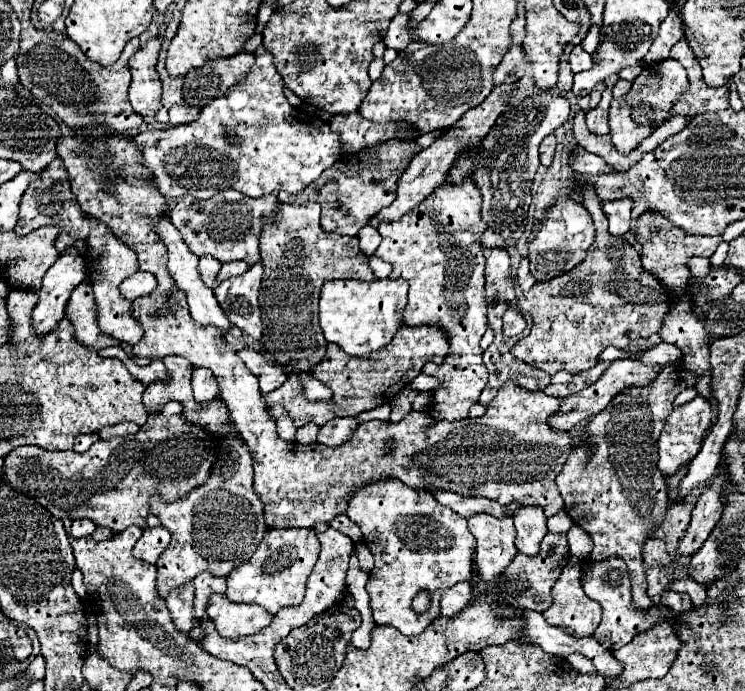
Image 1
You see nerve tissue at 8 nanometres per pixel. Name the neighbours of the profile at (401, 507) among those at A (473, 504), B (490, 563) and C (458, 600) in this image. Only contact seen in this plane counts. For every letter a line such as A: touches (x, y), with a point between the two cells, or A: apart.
A: touches (447, 505)
B: touches (475, 548)
C: touches (448, 589)

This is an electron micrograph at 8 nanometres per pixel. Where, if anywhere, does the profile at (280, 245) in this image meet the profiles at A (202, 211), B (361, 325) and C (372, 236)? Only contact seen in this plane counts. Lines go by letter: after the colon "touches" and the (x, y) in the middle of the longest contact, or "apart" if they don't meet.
A: touches (262, 231)
B: touches (319, 294)
C: touches (360, 247)

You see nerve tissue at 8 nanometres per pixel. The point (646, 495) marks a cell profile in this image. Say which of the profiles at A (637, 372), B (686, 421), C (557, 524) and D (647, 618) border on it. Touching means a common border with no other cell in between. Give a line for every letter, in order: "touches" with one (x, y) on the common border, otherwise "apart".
A: touches (626, 389)
B: touches (658, 445)
C: touches (569, 516)
D: touches (628, 578)

